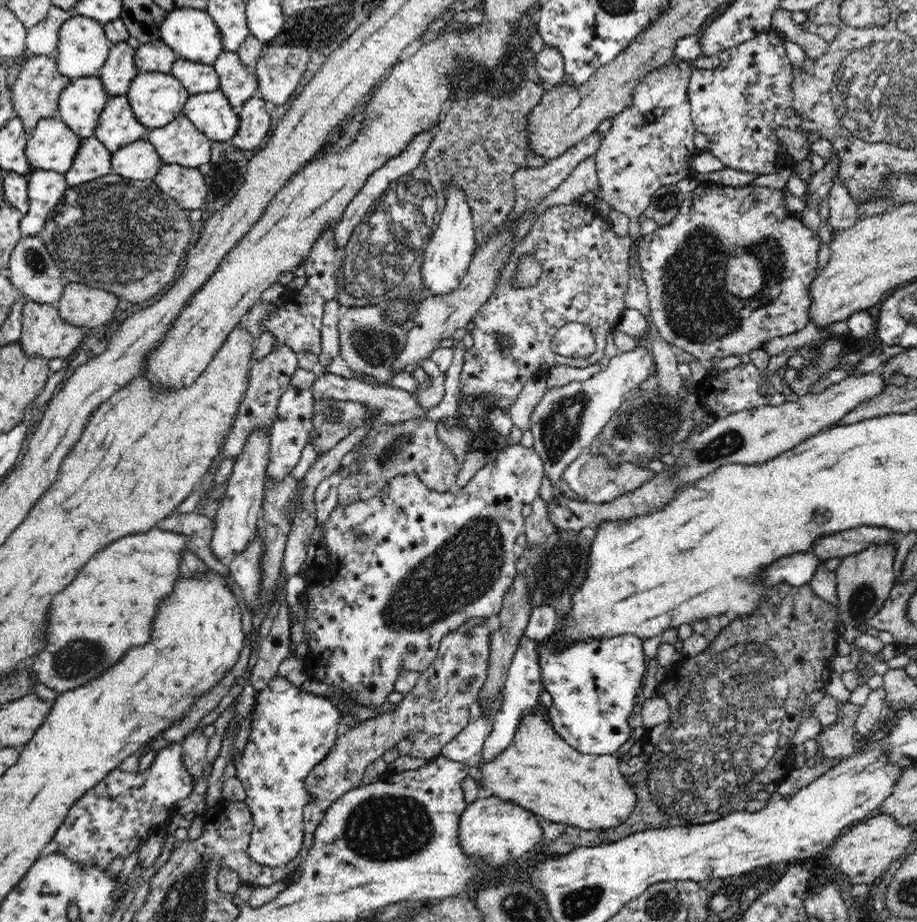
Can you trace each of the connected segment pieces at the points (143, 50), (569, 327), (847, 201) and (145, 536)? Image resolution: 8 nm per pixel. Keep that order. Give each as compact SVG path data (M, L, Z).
M160 39L148 44L140 44L135 50L134 62L138 70L145 72L162 72L169 74L179 56Z
M568 323L553 336L552 351L562 356L591 356L596 350L595 336L588 325Z
M838 173L834 176L834 186L827 194L827 202L830 208L828 224L835 230L846 230L846 228L852 228L859 222L858 203L841 183Z
M153 527L148 532L119 538L84 566L76 580L52 600L50 630L44 652L32 658L32 670L40 684L59 694L85 686L104 674L134 646L148 644L158 604L172 592L181 577L181 555L187 550L186 535Z

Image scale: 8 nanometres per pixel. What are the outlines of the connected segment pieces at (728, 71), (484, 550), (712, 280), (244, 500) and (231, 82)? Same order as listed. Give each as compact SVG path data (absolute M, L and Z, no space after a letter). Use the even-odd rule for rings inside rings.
M767 31L758 34L753 39L744 41L742 44L727 48L726 50L721 50L719 53L720 65L712 70L704 68L694 68L692 69L692 76L690 76L690 82L688 82L688 99L691 105L691 119L696 128L697 132L704 134L709 141L708 151L710 154L719 158L725 166L733 168L734 170L739 170L740 172L753 172L754 174L772 174L780 168L784 168L786 164L793 166L794 161L788 156L785 148L783 148L778 136L774 134L776 128L790 128L790 130L802 131L800 126L802 126L802 116L798 112L795 112L793 108L794 94L793 94L793 71L794 66L791 64L791 60L786 54L786 47L784 47L784 35L777 33L772 33Z
M518 443L497 450L496 458L478 470L467 485L461 489L436 492L428 488L415 474L402 474L402 476L390 478L388 486L384 486L380 492L376 492L376 496L372 496L368 500L358 500L348 506L336 504L336 508L329 514L329 519L325 523L320 523L327 554L331 560L326 567L322 567L322 570L320 566L306 566L306 570L303 572L305 591L300 600L303 605L302 609L308 611L303 629L303 640L307 640L309 647L302 663L308 680L339 688L353 698L354 702L357 701L366 706L380 706L386 702L386 697L394 692L394 684L402 670L416 670L422 674L432 664L438 654L440 641L449 632L463 628L463 624L469 619L481 621L499 615L503 598L518 576L515 568L518 557L518 554L515 553L515 546L516 537L524 532L525 518L522 517L522 508L538 496L544 472L542 459L535 449ZM354 531L363 532L365 538L358 539L354 535Z
M699 181L694 190L686 194L678 214L664 226L659 226L653 233L642 236L638 244L639 262L643 270L643 279L648 291L650 307L650 320L656 325L657 331L663 340L677 352L688 352L696 356L702 363L710 362L714 357L724 358L731 354L744 358L753 350L760 349L776 336L786 336L802 330L808 326L808 310L812 304L812 297L808 293L808 286L816 278L818 268L818 250L822 239L817 232L804 226L792 212L786 208L786 194L783 189L771 189L770 187L752 187L748 184L744 187L725 186Z
M254 428L254 432L248 436L242 454L234 458L234 470L229 476L229 483L225 491L214 520L214 532L212 532L212 553L229 564L230 558L244 553L254 540L259 530L259 519L262 515L263 492L266 482L266 466L269 462L270 432L265 428Z
M223 50L213 68L218 74L220 90L238 113L243 105L254 97L258 78L243 64L238 53Z

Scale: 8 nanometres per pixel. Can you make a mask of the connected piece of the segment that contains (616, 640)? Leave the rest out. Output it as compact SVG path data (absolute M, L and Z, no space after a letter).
M634 635L586 640L577 646L572 645L562 654L550 639L544 641L540 665L543 689L553 698L548 707L549 722L552 722L551 725L557 734L578 752L590 755L618 755L618 748L630 738L633 728L628 725L628 716L632 714L634 705L640 701L647 671L648 658L642 648L643 641Z

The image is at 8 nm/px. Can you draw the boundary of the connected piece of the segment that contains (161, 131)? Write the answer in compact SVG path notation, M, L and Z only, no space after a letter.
M184 113L170 124L148 131L148 142L156 147L163 164L198 168L210 163L213 141L200 132Z

